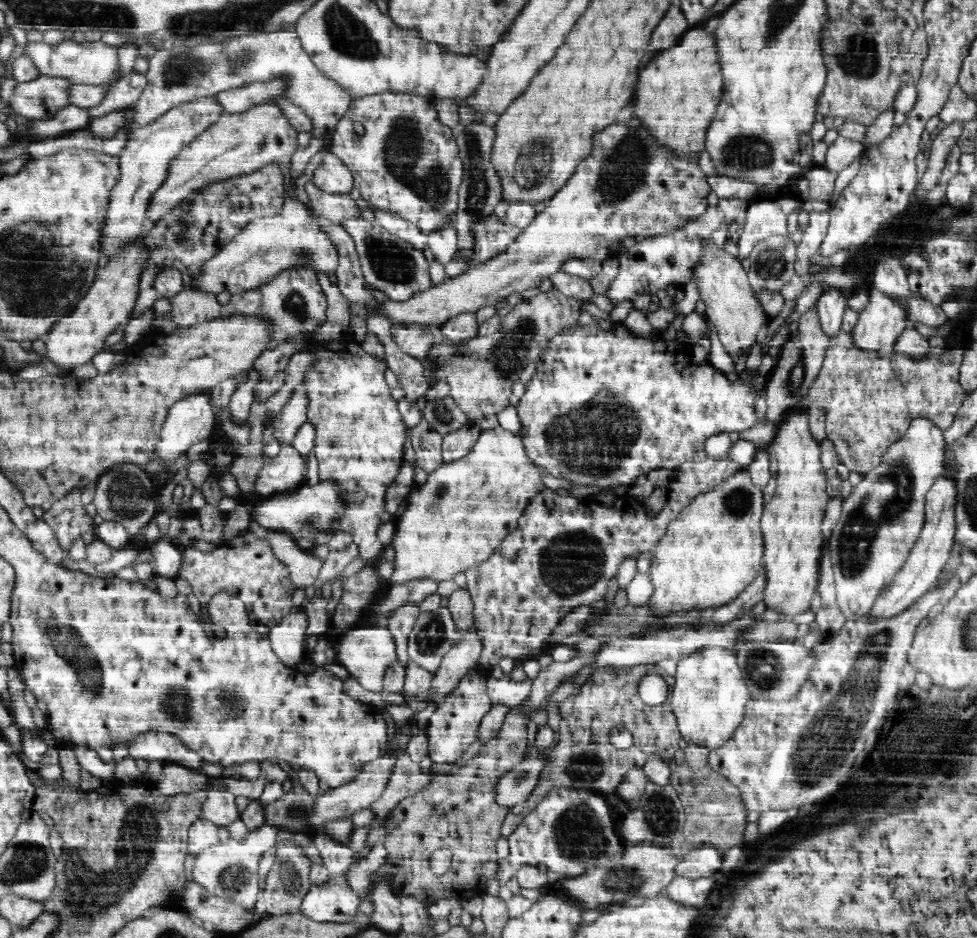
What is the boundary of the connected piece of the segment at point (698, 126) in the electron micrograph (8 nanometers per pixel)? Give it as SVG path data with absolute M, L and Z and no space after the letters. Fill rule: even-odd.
M705 22L690 27L681 37L678 44L660 52L660 55L640 70L635 99L638 101L637 116L649 125L649 130L657 134L657 138L680 151L698 151L707 148L708 134L720 104L724 97L724 65L720 55L720 37L716 31L710 32Z

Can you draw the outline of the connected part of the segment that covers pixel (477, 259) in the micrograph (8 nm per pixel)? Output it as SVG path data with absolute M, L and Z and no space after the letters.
M494 211L487 215L480 215L477 219L474 219L468 226L470 231L470 237L472 237L472 244L470 248L458 247L453 254L451 260L459 260L463 267L461 270L476 270L476 268L482 268L484 264L488 264L492 258L496 256L502 256L509 252L512 245L516 245L519 237L524 235L525 228L522 226L514 226L514 224L508 223L508 221L502 220L498 214L494 214Z

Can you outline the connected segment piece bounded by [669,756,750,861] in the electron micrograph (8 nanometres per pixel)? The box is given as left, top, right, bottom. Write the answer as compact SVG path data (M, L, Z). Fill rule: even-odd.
M686 756L676 764L672 770L670 781L678 794L680 803L684 807L685 822L678 838L671 842L670 847L676 850L680 861L690 849L702 841L714 841L724 850L743 843L746 826L750 822L748 803L742 798L742 789L720 771L711 770L707 765L698 770L692 769Z

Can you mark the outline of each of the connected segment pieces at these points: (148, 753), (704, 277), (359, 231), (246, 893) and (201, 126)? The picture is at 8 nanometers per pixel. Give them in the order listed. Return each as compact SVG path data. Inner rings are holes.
M148 732L130 744L129 756L142 758L148 762L159 760L163 763L176 764L204 772L208 761L194 749L185 747L176 736L166 733Z
M699 236L700 252L691 266L689 281L696 286L696 292L700 292L698 298L706 306L704 316L716 329L720 341L731 356L742 347L752 346L756 342L759 328L767 323L769 317L752 293L746 267L734 255L722 250L711 236Z
M354 220L354 222L346 222L342 226L354 236L356 249L360 255L363 277L376 294L386 298L404 300L412 296L412 293L434 285L430 278L428 260L424 252L418 246L412 246L408 239L404 240L391 234L379 224L378 220Z
M272 824L256 826L249 830L244 838L237 840L231 836L225 842L204 848L196 854L193 876L214 896L222 897L252 911L260 897L260 860L274 846L277 829Z
M218 95L200 96L194 101L178 104L162 116L135 128L130 143L120 152L122 179L116 184L108 206L108 224L105 228L106 256L111 255L122 242L134 238L147 218L150 200L156 190L171 174L171 165L184 148L190 147L204 132L207 132L223 115L225 109Z

